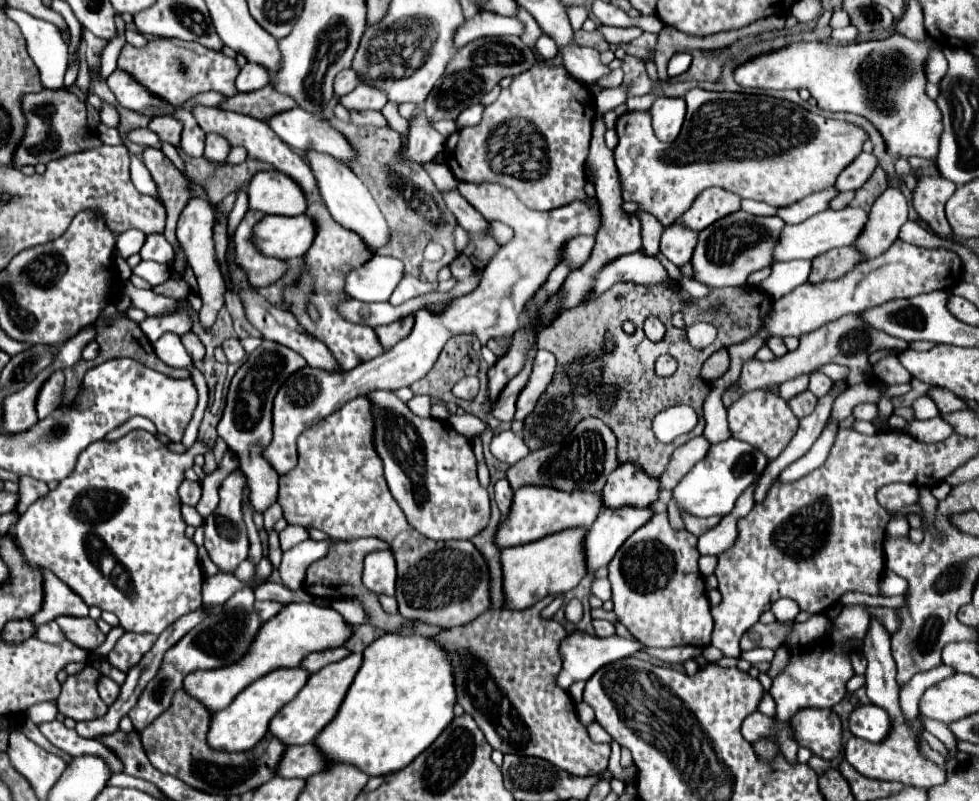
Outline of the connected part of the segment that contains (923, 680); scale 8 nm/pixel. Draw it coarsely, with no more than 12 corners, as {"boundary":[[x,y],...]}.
{"boundary":[[939,665],[937,669],[913,675],[899,687],[901,709],[907,719],[919,713],[915,705],[921,693],[955,671]]}

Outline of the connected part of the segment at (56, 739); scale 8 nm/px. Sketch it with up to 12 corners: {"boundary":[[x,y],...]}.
{"boundary":[[43,723],[39,731],[69,755],[99,755],[113,773],[123,761],[99,741],[83,741],[75,729]]}

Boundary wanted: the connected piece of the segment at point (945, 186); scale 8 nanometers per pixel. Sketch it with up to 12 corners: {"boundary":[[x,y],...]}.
{"boundary":[[945,177],[919,179],[913,207],[941,237],[953,237],[945,201],[957,185]]}

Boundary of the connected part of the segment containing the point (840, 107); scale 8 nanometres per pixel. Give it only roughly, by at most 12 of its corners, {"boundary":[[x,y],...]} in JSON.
{"boundary":[[929,39],[789,43],[741,87],[807,89],[897,157],[937,157]]}

